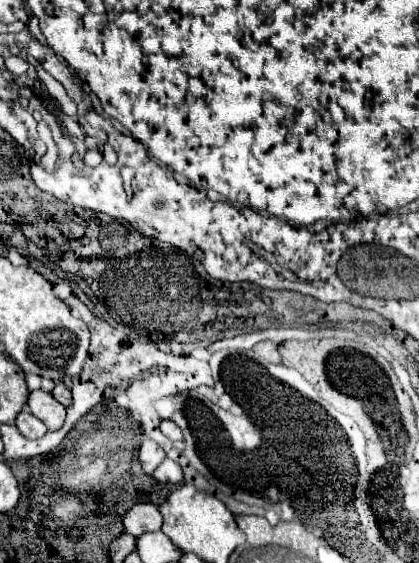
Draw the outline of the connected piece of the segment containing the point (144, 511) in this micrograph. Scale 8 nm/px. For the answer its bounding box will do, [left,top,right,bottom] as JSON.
[124,503,162,537]

